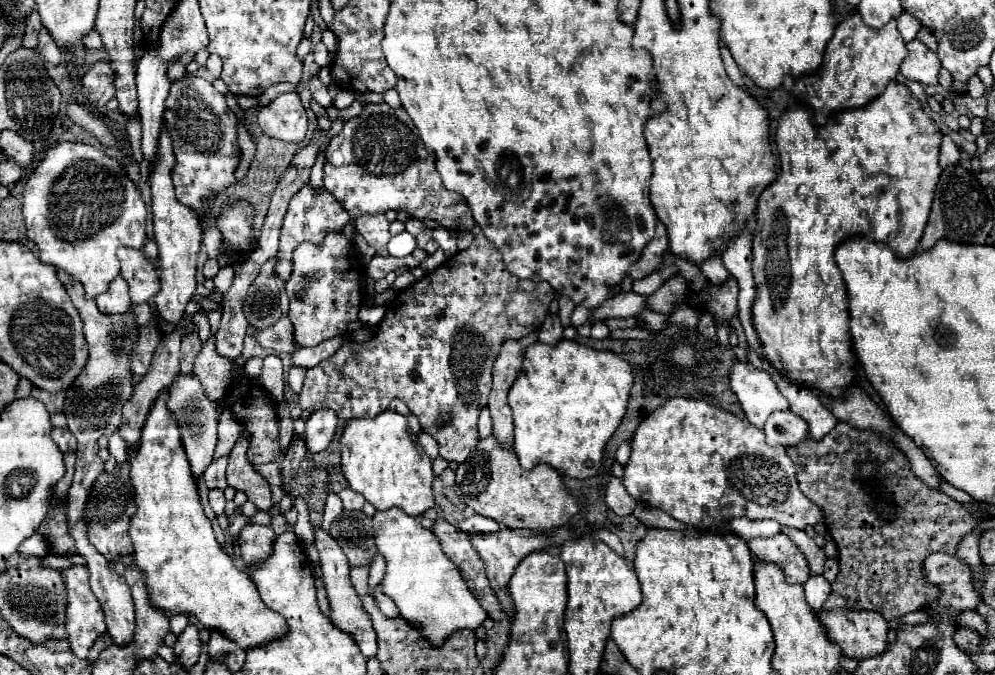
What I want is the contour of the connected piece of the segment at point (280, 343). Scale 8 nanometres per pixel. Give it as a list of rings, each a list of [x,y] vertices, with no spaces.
[[[282,317],[278,325],[272,325],[268,329],[256,329],[256,337],[262,347],[274,349],[274,353],[294,353],[300,349],[300,345],[294,345],[294,327],[290,325],[288,317]]]

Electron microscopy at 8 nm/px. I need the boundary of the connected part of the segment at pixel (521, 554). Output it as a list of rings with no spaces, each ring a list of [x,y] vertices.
[[[500,529],[498,533],[488,533],[488,535],[486,535],[486,533],[476,533],[474,537],[470,537],[470,543],[474,545],[478,557],[482,557],[482,561],[484,561],[484,565],[486,565],[486,577],[488,577],[488,581],[490,581],[490,587],[496,591],[496,595],[498,595],[498,599],[502,601],[504,609],[512,615],[514,605],[512,605],[512,599],[510,599],[510,595],[508,595],[508,591],[506,591],[506,585],[508,585],[508,581],[510,581],[510,577],[512,577],[516,565],[518,565],[526,555],[530,555],[532,551],[542,549],[542,547],[546,545],[546,539],[544,539],[544,537],[522,537],[522,535],[518,535],[516,531],[512,531],[512,529]]]

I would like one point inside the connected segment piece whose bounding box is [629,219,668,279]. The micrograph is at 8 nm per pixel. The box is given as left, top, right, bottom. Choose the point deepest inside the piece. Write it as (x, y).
(650, 261)

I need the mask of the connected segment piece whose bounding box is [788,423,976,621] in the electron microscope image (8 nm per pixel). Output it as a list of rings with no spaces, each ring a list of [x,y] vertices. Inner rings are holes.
[[[836,423],[836,427],[824,439],[802,441],[800,445],[790,447],[788,455],[796,465],[800,491],[822,509],[824,523],[838,547],[840,573],[832,583],[832,593],[822,605],[822,611],[872,609],[878,611],[886,621],[892,621],[906,613],[928,609],[940,597],[940,589],[926,581],[922,573],[922,563],[928,553],[956,551],[958,539],[962,539],[962,535],[976,525],[976,519],[970,515],[970,511],[966,511],[962,503],[954,501],[946,493],[926,487],[912,473],[910,463],[906,461],[902,451],[898,451],[894,443],[874,431],[860,431],[846,423]],[[868,459],[876,465],[876,473],[870,483],[862,483],[858,481],[856,473],[864,463],[868,463]],[[878,503],[890,505],[892,513],[882,513],[878,509]]]

